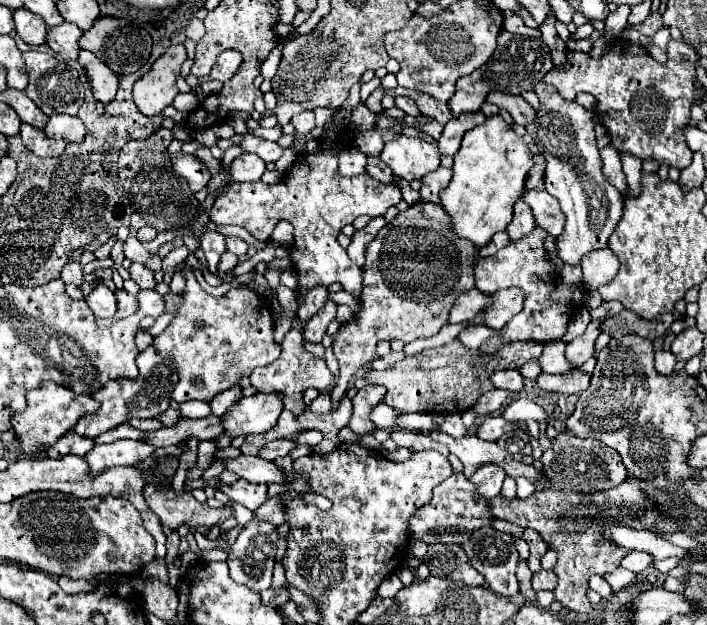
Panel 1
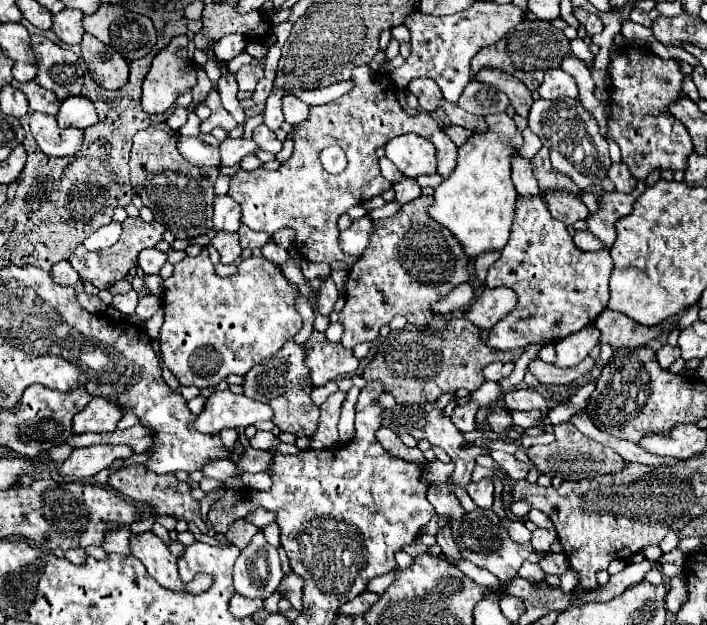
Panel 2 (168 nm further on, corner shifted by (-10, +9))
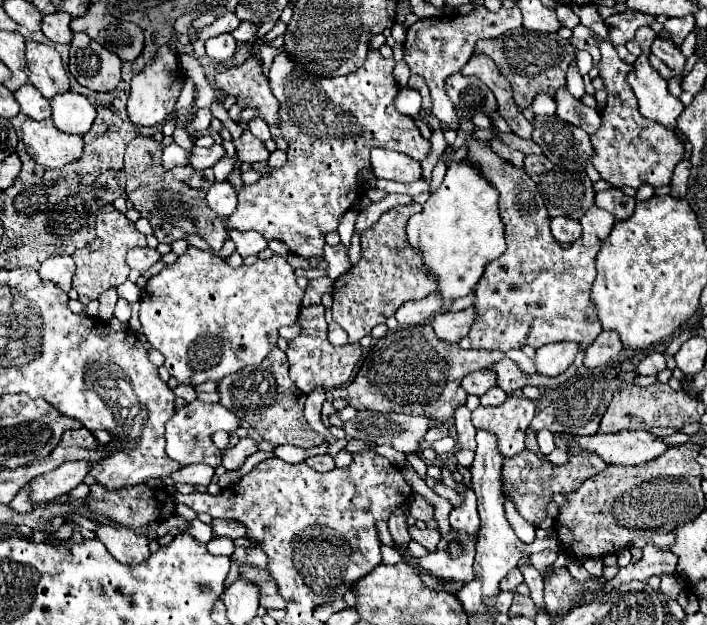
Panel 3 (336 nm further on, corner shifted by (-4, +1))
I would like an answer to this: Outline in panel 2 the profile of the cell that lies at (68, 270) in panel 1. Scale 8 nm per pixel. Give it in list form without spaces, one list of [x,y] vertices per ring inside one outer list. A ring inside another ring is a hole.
[[[66,260],[58,262],[58,264],[52,268],[52,272],[54,272],[54,282],[58,282],[58,284],[62,284],[62,286],[74,286],[74,284],[80,280],[78,274],[74,272],[74,268],[70,266],[70,262],[66,262]]]

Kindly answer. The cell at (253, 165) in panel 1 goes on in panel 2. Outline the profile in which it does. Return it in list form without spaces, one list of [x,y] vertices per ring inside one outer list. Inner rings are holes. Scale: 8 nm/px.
[[[226,138],[220,144],[220,156],[222,156],[222,166],[238,166],[242,162],[244,156],[248,154],[256,154],[260,148],[258,144],[254,144],[254,140],[230,140]]]

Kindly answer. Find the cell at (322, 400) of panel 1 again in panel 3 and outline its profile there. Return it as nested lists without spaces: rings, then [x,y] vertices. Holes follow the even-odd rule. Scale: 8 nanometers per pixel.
[[[316,388],[308,394],[306,398],[306,406],[304,406],[304,418],[308,420],[308,424],[316,430],[319,434],[326,436],[326,439],[330,444],[334,444],[336,440],[328,432],[326,426],[322,424],[322,418],[320,418],[320,410],[322,410],[322,404],[324,404],[326,396],[324,396],[324,388]]]

